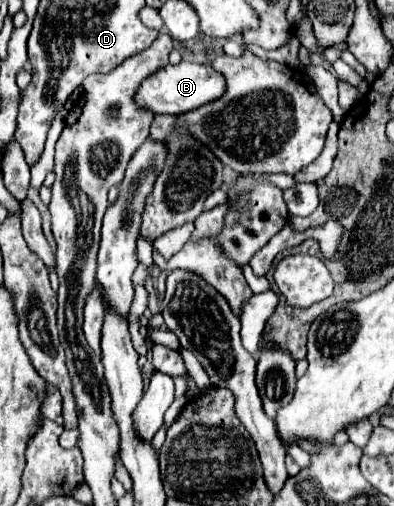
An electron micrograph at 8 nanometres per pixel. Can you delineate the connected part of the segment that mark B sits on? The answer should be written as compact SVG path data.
M186 63L180 65L168 65L166 69L160 69L158 73L146 77L146 81L138 89L138 105L154 111L154 113L170 113L180 115L192 109L198 109L206 103L212 103L220 99L226 93L226 77L212 69L210 65L200 63Z

